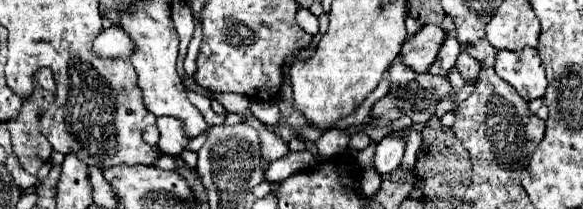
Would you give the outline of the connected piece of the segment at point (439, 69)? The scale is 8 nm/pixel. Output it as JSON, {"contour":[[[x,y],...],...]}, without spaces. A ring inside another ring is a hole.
{"contour":[[[448,35],[442,49],[440,49],[440,53],[438,53],[438,57],[436,57],[436,61],[434,61],[434,65],[428,71],[432,75],[448,75],[450,67],[454,67],[454,63],[456,63],[458,53],[460,53],[460,45],[458,45],[456,37]]]}

